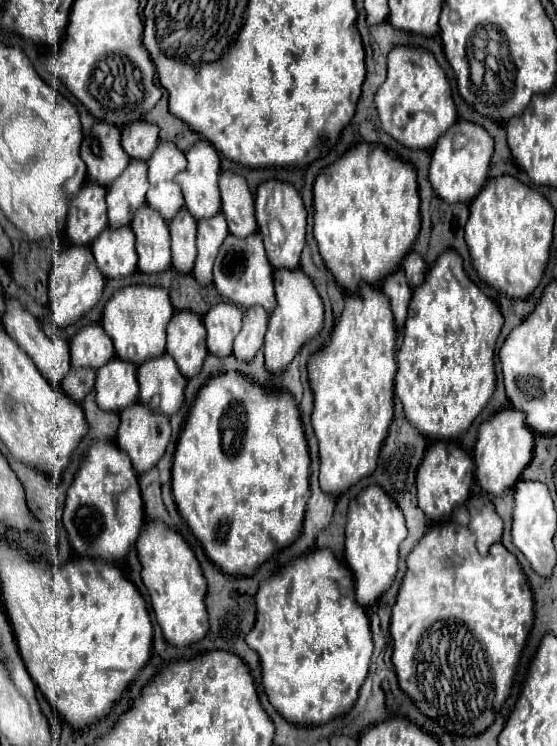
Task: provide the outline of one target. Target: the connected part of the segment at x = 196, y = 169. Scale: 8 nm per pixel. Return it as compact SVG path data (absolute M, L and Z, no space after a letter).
M199 140L187 152L187 168L179 176L185 208L199 220L211 218L221 210L221 198L217 188L219 156L207 140Z

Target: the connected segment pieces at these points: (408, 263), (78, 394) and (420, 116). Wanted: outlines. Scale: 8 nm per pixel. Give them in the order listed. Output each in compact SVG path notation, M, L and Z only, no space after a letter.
M411 250L411 252L405 256L405 260L403 260L403 272L405 272L405 276L407 276L409 286L415 288L415 286L423 284L425 272L427 272L427 264L425 264L425 260L423 260L415 250Z
M71 368L61 382L61 390L75 402L81 402L85 394L93 390L93 386L95 386L95 370L89 370L89 368L83 368L83 370Z
M415 46L391 48L387 54L387 80L375 94L375 106L383 130L407 148L431 150L437 138L457 120L445 72L429 50Z

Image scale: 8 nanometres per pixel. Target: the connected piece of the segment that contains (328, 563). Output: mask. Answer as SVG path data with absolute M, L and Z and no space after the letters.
M315 550L311 554L305 554L303 558L295 558L291 562L284 565L271 578L263 580L259 584L259 594L255 596L255 606L257 606L257 618L255 618L255 626L251 630L251 634L247 636L247 644L259 654L261 658L261 670L263 670L263 686L265 692L269 696L269 702L273 704L275 710L279 710L279 714L283 718L287 718L287 722L293 724L323 724L329 722L345 712L349 712L349 708L355 704L359 688L367 676L369 670L369 660L373 654L373 640L371 640L371 630L369 630L369 618L363 606L359 606L359 602L355 602L355 584L351 582L351 570L347 570L347 566L343 562L339 562L331 550Z

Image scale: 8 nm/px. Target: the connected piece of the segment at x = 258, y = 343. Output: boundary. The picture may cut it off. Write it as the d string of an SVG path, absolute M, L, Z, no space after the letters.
M261 306L247 308L245 318L243 318L243 328L237 334L235 344L233 344L235 358L249 362L257 354L257 350L263 346L267 320L269 320L269 314Z

